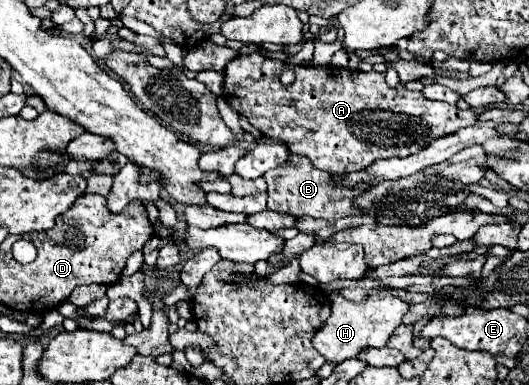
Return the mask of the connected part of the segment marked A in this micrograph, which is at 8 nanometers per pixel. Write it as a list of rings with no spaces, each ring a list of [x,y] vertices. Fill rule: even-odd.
[[[260,53],[238,55],[224,69],[224,93],[222,97],[244,115],[264,137],[290,143],[290,151],[296,155],[306,155],[314,167],[328,171],[330,175],[348,175],[356,171],[364,171],[378,159],[388,157],[408,157],[412,153],[422,151],[434,139],[450,135],[458,129],[472,127],[478,123],[478,115],[474,109],[458,109],[456,105],[430,101],[422,91],[410,91],[404,85],[390,87],[386,83],[384,73],[362,73],[350,69],[338,69],[334,65],[328,67],[302,67],[288,65],[278,59],[262,57]],[[284,69],[292,69],[296,79],[292,85],[284,85],[280,81],[280,73]]]

